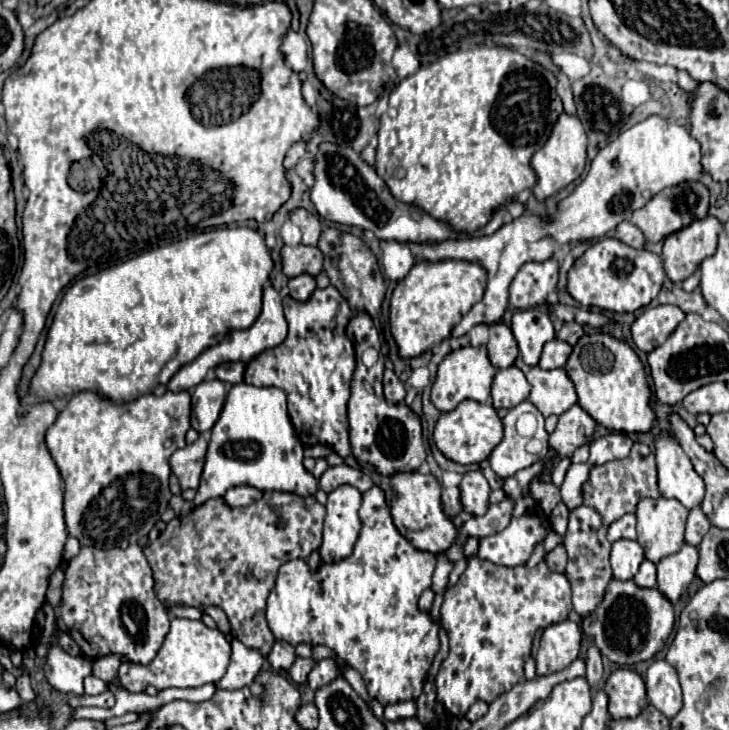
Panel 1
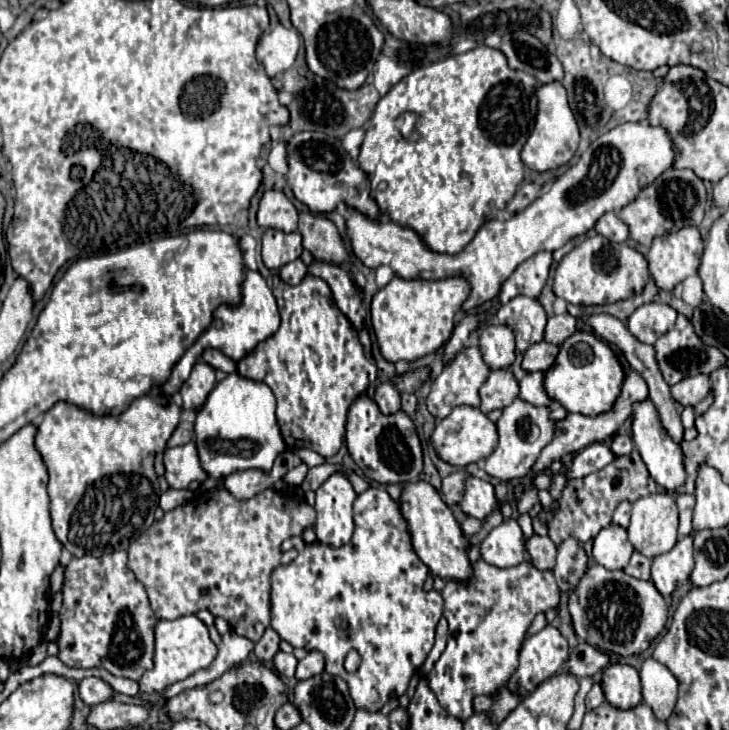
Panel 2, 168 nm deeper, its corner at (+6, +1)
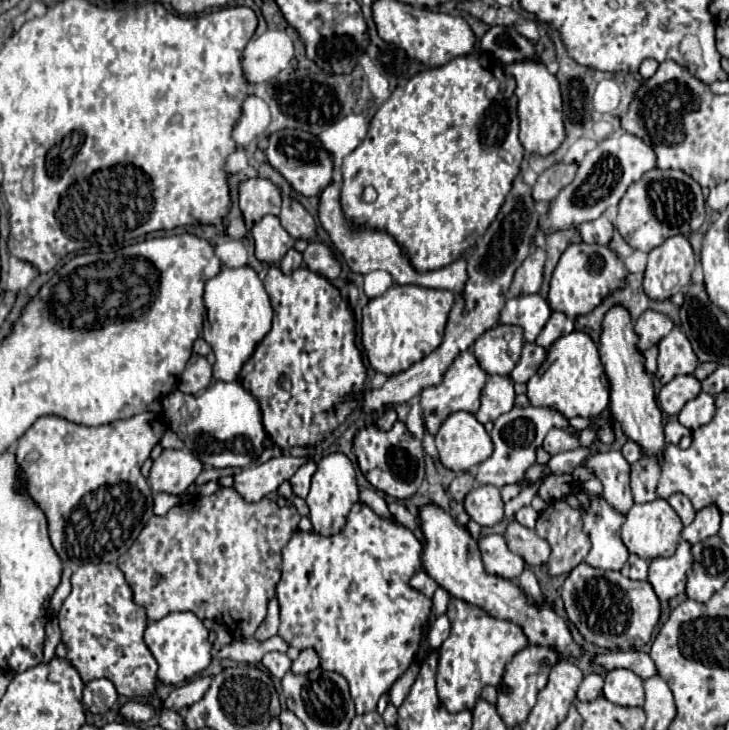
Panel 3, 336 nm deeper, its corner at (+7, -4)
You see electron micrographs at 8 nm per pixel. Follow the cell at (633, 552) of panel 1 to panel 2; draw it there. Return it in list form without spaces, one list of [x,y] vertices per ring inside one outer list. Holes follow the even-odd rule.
[[[608,526],[602,528],[600,534],[594,538],[592,558],[596,564],[608,568],[608,570],[624,570],[630,562],[630,556],[634,552],[634,546],[630,544],[626,530],[620,526]]]

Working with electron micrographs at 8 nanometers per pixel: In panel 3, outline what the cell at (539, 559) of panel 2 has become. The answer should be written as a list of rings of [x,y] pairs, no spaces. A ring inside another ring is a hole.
[[[511,521],[503,533],[507,547],[521,555],[525,559],[527,565],[545,565],[549,555],[551,555],[551,547],[545,539],[537,537],[537,533],[533,529],[527,529],[523,525],[519,525],[517,521]]]

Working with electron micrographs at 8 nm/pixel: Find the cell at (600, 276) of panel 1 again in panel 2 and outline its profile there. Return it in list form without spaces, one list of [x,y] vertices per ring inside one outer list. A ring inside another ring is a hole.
[[[596,234],[578,244],[570,254],[562,258],[554,274],[554,294],[566,298],[570,304],[596,306],[596,304],[614,304],[640,294],[650,278],[646,258],[630,248],[628,244],[612,244],[604,236]]]

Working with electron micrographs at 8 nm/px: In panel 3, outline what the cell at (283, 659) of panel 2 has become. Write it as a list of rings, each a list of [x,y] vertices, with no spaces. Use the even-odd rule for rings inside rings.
[[[279,651],[267,653],[261,663],[263,663],[275,677],[279,677],[279,679],[291,669],[291,659],[289,659],[285,653],[279,653]]]

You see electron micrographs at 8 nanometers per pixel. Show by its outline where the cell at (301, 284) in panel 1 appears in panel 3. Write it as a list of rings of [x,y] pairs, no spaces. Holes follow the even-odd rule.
[[[289,249],[289,251],[287,251],[287,255],[281,259],[279,267],[281,267],[281,271],[283,271],[283,273],[291,273],[291,271],[295,271],[297,267],[301,267],[301,263],[303,263],[301,253],[299,253],[297,249]]]

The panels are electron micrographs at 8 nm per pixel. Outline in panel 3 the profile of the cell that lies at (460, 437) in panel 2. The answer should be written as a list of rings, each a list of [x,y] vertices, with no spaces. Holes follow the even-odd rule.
[[[467,411],[453,413],[437,431],[435,445],[441,463],[451,471],[469,471],[493,453],[485,427]]]

